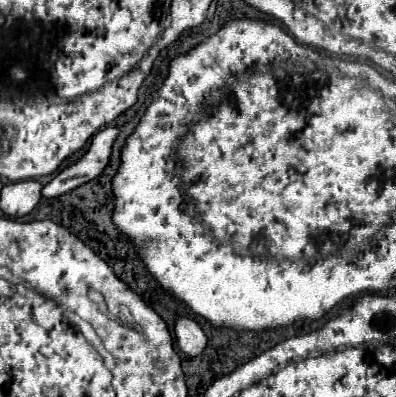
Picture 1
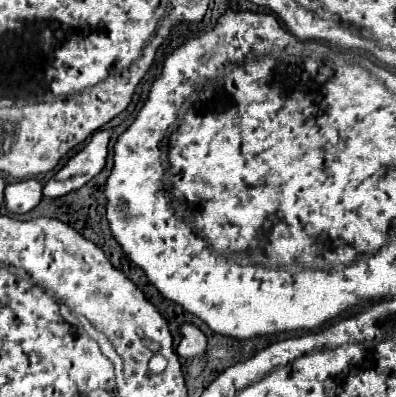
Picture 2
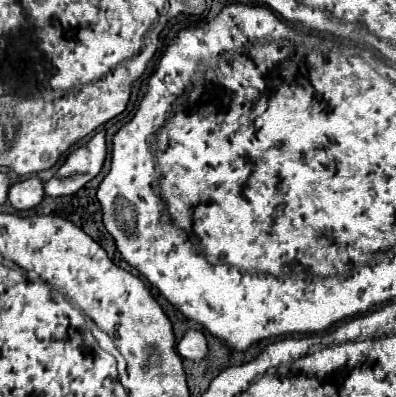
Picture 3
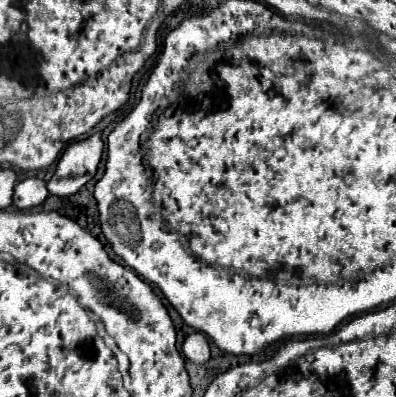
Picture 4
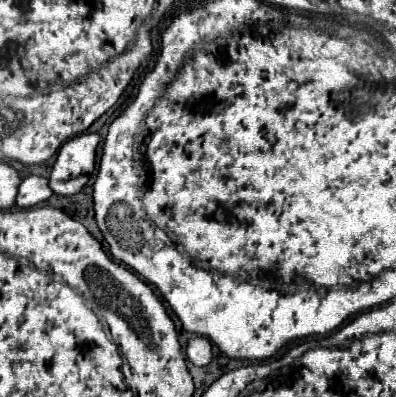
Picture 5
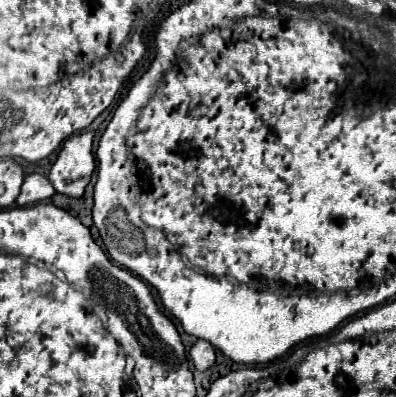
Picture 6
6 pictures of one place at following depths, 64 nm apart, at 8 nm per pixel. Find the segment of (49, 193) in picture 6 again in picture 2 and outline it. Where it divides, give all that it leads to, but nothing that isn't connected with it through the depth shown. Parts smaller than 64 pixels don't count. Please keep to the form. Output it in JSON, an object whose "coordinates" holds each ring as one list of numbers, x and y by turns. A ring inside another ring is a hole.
{"coordinates":[[20,180,4,190,4,204,14,214,26,214,42,200,42,184,38,180]]}

